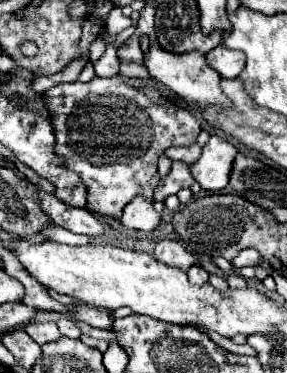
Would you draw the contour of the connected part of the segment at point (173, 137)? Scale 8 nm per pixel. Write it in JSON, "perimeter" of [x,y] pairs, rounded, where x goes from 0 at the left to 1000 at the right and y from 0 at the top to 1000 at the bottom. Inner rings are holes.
{"perimeter":[[[411,198],[390,209],[328,204],[314,220],[251,220],[202,225],[153,252],[167,273],[167,295],[188,327],[195,354],[195,413],[223,424],[230,445],[258,456],[307,504],[307,547],[300,563],[341,579],[418,584],[432,552],[495,525],[502,536],[530,536],[537,504],[557,488],[551,472],[551,424],[592,391],[669,391],[697,359],[697,327],[655,295],[620,295],[599,279],[537,279],[495,247],[453,231],[446,209]]]}

